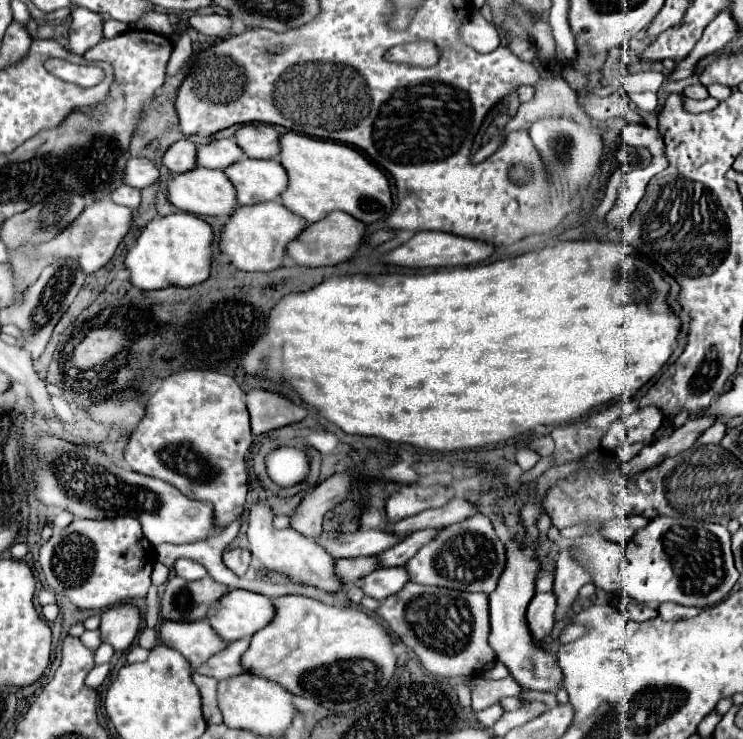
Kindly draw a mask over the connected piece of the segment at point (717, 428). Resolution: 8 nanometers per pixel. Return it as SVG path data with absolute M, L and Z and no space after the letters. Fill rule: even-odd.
M716 423L714 427L710 427L706 433L702 433L702 437L700 437L700 443L704 443L704 445L710 445L710 443L714 443L714 445L718 445L720 441L722 441L722 437L724 437L724 433L726 433L726 423Z

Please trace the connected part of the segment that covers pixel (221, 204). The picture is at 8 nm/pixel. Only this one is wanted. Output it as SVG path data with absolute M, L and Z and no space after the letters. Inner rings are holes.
M194 167L186 173L172 173L168 187L166 187L166 197L172 205L176 205L180 211L194 213L194 215L228 215L232 213L238 203L236 203L236 191L230 179L222 171L212 171L204 167Z

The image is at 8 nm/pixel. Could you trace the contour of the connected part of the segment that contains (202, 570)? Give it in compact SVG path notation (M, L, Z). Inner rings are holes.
M178 559L174 563L174 569L176 569L176 575L180 575L182 579L188 579L188 581L196 581L196 579L202 579L208 575L206 567L192 559Z

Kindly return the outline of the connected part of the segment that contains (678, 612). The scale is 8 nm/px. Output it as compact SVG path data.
M662 603L658 607L658 615L664 619L664 621L680 621L680 619L690 619L690 617L696 617L700 613L698 607L682 607L678 603Z

